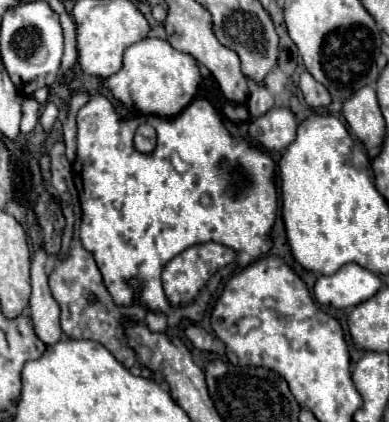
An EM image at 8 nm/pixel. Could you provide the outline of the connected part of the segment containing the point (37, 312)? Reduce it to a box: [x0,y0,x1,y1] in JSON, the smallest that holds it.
[31,242,63,346]

